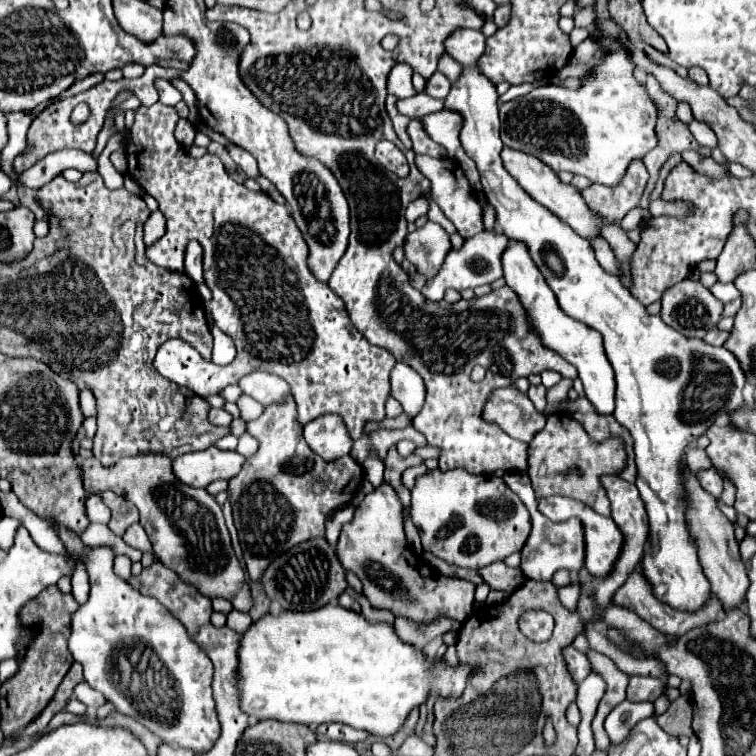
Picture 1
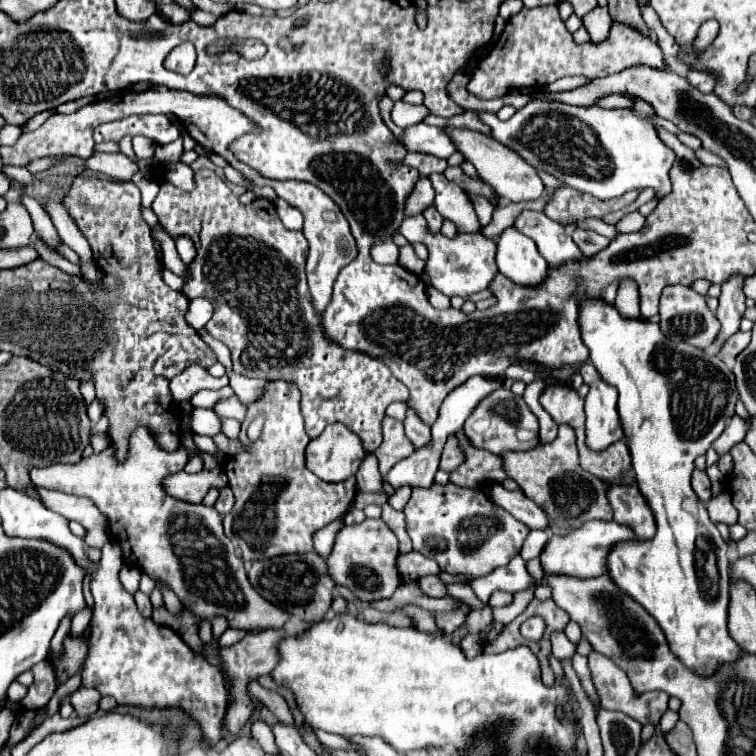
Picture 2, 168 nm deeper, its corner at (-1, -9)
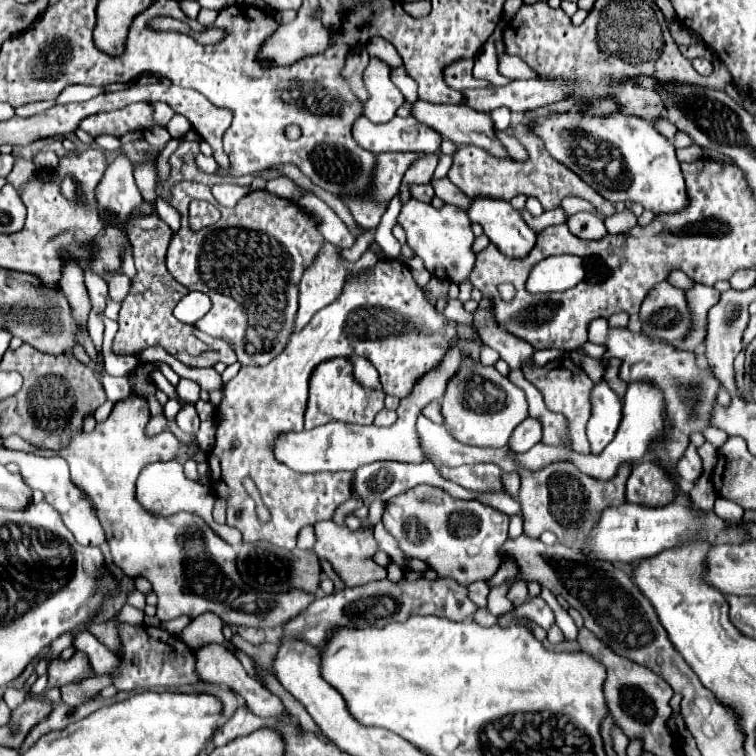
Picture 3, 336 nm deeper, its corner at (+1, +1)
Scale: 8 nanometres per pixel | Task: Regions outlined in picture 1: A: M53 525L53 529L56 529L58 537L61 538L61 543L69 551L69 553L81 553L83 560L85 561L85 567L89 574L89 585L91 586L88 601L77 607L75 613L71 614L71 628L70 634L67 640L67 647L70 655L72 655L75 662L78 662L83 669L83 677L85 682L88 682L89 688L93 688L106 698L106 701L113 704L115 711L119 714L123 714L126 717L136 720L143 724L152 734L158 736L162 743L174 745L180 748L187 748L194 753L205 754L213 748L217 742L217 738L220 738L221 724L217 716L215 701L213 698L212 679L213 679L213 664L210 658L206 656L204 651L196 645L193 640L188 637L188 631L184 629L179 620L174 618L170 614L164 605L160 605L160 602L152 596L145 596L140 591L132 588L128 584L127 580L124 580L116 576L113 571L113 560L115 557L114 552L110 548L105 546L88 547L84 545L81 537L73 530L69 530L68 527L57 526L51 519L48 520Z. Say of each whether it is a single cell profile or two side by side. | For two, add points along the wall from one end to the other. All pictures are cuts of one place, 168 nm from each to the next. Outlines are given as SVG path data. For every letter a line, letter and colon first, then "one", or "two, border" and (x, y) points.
A: one

